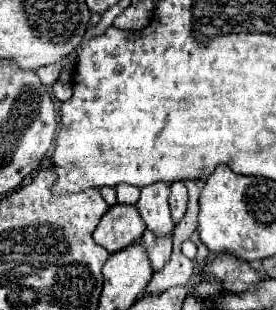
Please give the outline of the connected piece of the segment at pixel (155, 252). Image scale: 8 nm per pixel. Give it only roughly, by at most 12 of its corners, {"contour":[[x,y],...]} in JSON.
{"contour":[[147,230],[141,240],[153,272],[171,258],[171,236],[155,238]]}

